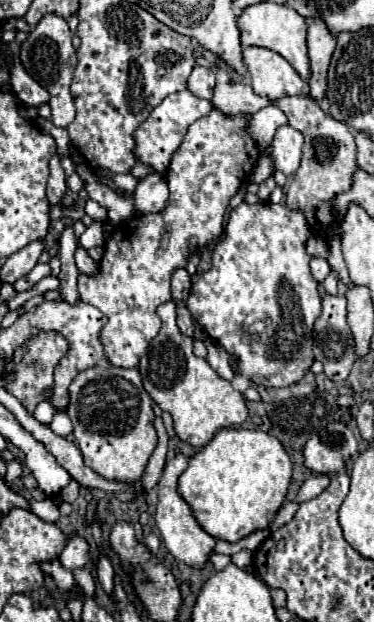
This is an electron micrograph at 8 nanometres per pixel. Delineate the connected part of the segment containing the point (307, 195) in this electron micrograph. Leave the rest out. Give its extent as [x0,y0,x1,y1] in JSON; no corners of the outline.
[273,96,357,236]

